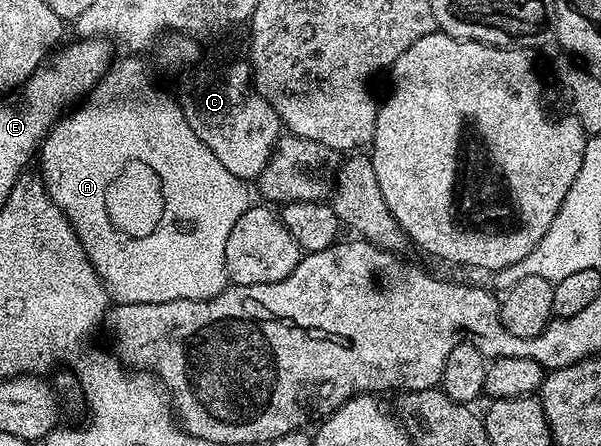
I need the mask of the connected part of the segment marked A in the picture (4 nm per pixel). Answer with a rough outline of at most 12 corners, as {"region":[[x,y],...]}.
{"region":[[142,57],[40,144],[115,304],[211,299],[252,205]]}

